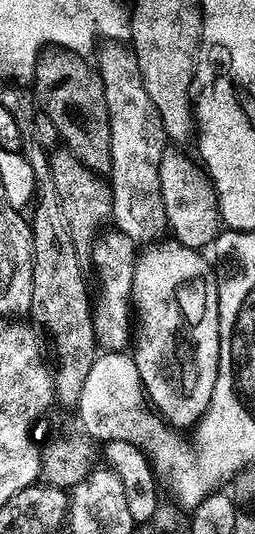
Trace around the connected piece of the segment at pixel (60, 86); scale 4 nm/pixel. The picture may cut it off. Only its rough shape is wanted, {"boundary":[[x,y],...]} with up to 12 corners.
{"boundary":[[47,46],[38,107],[83,164],[111,171],[109,110],[86,55]]}

